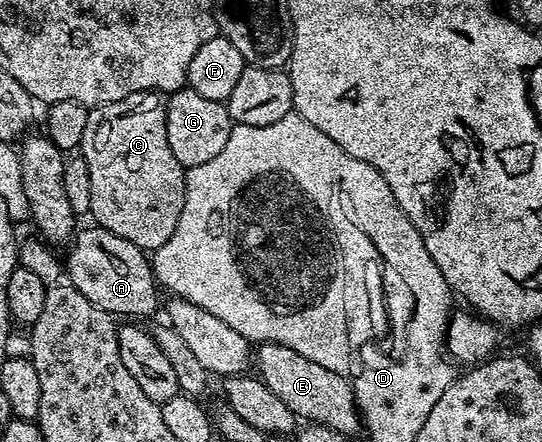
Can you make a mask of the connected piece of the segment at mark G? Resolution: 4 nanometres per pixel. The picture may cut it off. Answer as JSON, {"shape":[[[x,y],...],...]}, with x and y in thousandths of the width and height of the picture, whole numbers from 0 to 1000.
{"shape":[[[339,197],[314,213],[306,233],[304,305],[327,369],[334,369],[339,385],[371,378],[371,369],[395,360],[415,335],[430,276],[413,231],[378,224],[363,215],[363,206]]]}

